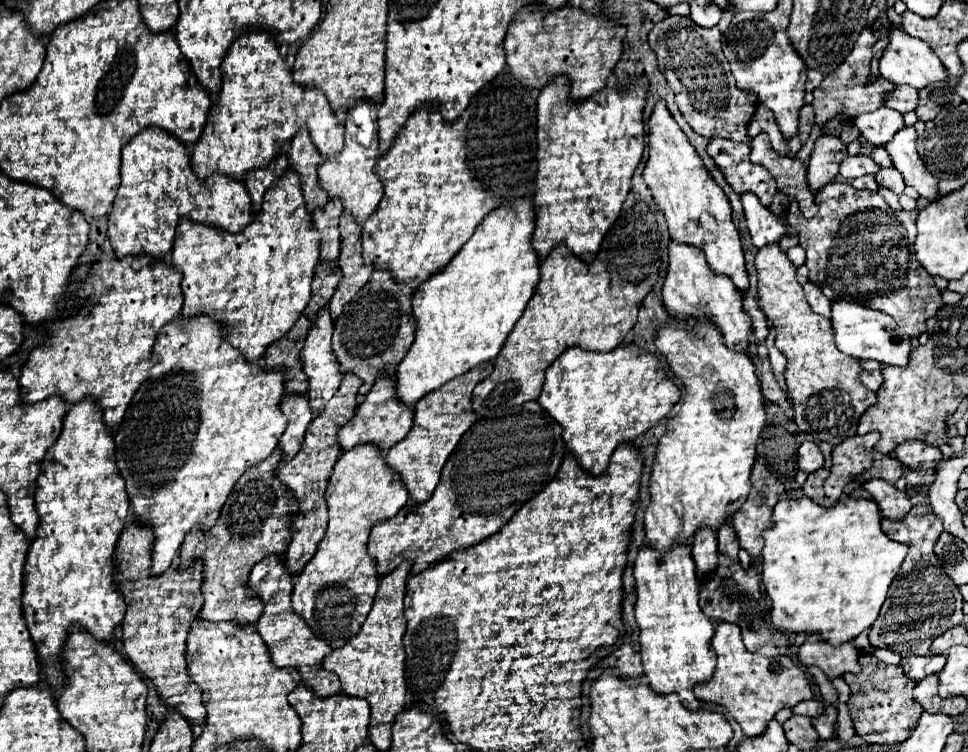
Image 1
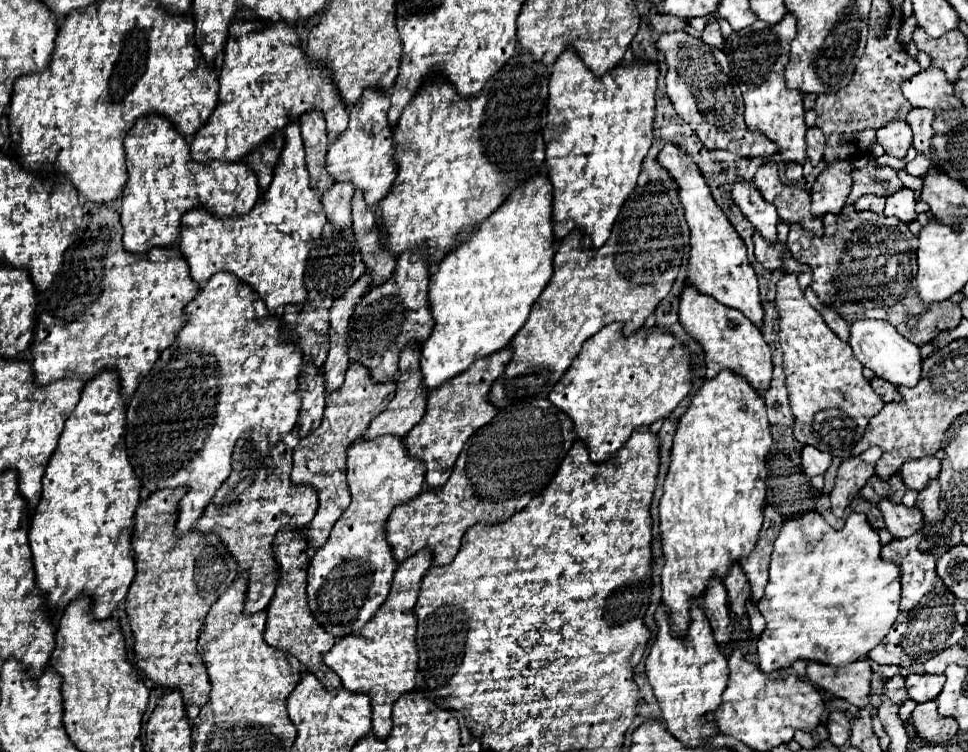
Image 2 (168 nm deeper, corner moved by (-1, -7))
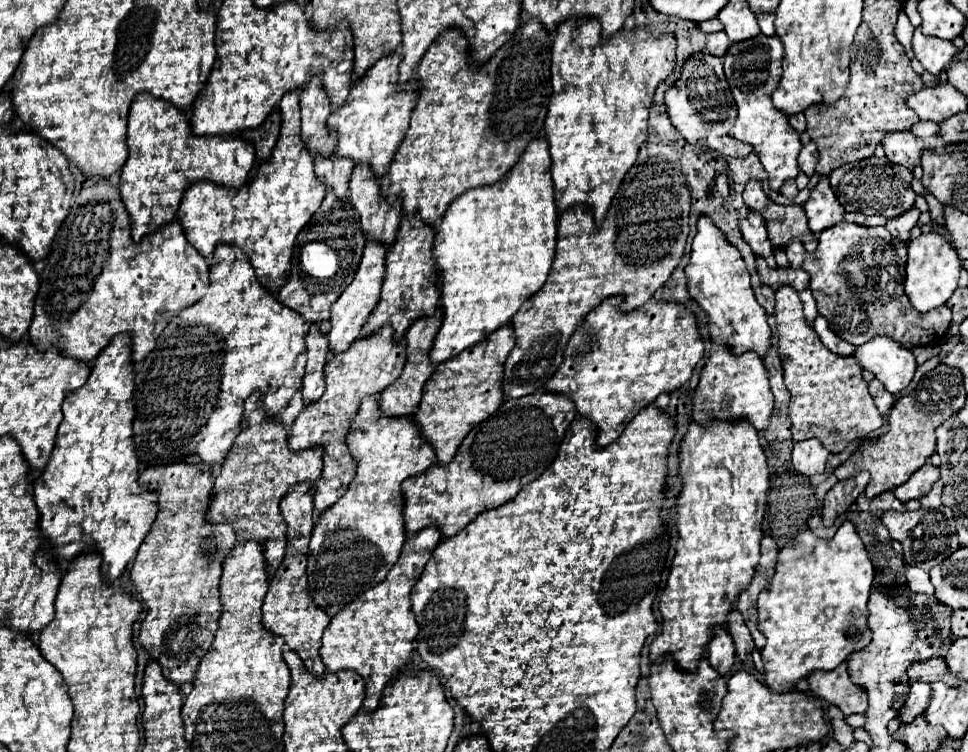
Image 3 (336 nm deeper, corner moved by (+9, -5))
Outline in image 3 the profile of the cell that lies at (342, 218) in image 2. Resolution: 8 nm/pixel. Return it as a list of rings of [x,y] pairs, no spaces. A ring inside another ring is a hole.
[[[331,155],[331,157],[315,157],[315,173],[325,183],[327,191],[333,191],[337,199],[343,199],[347,195],[347,183],[351,177],[355,163],[347,161],[343,157]]]

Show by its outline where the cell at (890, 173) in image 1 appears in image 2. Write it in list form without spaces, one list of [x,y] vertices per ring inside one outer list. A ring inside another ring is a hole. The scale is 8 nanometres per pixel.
[[[911,189],[897,191],[895,195],[887,197],[887,207],[885,207],[887,217],[897,217],[903,223],[911,223],[917,219],[915,211],[915,197]]]

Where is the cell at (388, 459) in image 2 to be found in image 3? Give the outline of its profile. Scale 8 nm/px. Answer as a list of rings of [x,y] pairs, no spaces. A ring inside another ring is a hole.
[[[367,397],[361,401],[357,415],[351,421],[351,429],[347,433],[347,449],[357,463],[357,473],[349,483],[347,493],[323,511],[313,527],[309,555],[307,555],[307,581],[309,581],[309,595],[319,609],[323,609],[329,617],[337,615],[345,605],[355,601],[367,589],[379,585],[395,561],[399,559],[401,547],[405,543],[405,525],[403,525],[403,497],[401,497],[401,483],[417,473],[423,473],[427,467],[435,463],[435,453],[419,435],[417,425],[413,425],[411,417],[391,419],[379,411],[377,397]]]

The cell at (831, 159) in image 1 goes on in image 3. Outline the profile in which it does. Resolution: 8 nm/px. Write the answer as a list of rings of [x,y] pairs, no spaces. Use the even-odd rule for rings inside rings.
[[[821,177],[821,181],[813,187],[809,199],[803,205],[807,219],[809,219],[809,229],[811,231],[823,231],[843,219],[845,209],[839,205],[831,185],[829,177]]]

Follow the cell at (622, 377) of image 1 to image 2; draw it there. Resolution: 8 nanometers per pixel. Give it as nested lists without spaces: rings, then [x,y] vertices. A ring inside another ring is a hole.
[[[611,323],[583,343],[583,349],[577,359],[571,363],[571,367],[549,393],[549,401],[573,419],[575,433],[589,447],[591,461],[601,463],[607,461],[637,427],[651,425],[659,417],[669,415],[681,403],[681,399],[687,397],[689,391],[691,353],[687,351],[681,339],[657,327],[641,327],[633,335],[623,335],[623,323]]]

